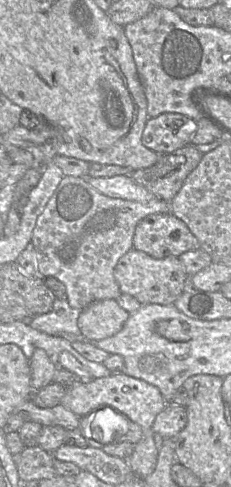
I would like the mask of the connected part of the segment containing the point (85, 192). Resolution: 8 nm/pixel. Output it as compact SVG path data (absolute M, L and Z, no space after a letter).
M64 176L32 233L30 247L35 252L37 273L62 282L72 308L83 310L97 301L116 300L121 291L113 271L118 260L133 248L137 224L149 215L168 212L170 202L157 197L146 203L110 198L94 189L85 177Z

